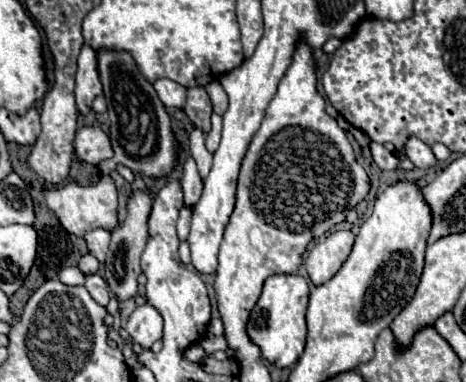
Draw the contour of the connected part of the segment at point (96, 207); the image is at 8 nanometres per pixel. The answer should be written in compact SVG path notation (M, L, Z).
M103 175L101 183L89 185L89 187L79 187L77 183L69 183L65 187L51 189L45 193L45 201L47 201L49 209L59 217L61 225L77 237L83 237L87 231L97 229L97 227L113 231L119 225L119 219L117 219L117 187L115 187L115 181L111 179L111 175Z

